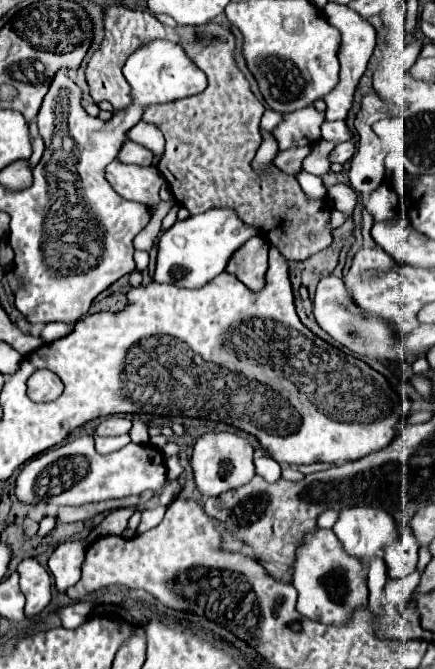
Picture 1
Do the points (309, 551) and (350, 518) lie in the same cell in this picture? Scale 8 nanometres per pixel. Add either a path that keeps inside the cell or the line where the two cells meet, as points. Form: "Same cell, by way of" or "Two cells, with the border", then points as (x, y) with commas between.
Two cells, with the border (332, 529), (340, 544), (342, 544), (344, 552), (360, 560), (366, 568)

